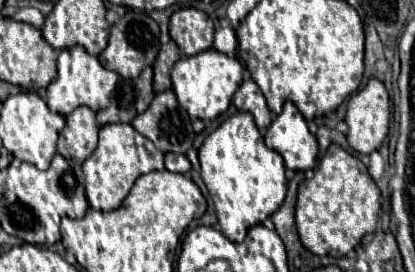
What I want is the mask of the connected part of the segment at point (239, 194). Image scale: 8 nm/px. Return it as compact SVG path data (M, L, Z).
M237 113L223 121L199 149L201 177L215 203L215 212L223 235L241 243L253 225L261 225L271 217L285 199L287 179L285 165L279 153L267 149L261 133L249 113Z

